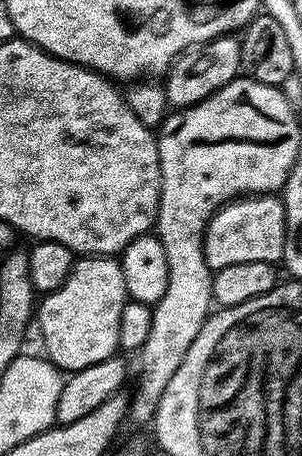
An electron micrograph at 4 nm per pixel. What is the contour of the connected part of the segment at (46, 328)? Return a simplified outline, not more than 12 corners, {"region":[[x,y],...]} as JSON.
{"region":[[82,256],[36,306],[67,373],[113,357],[128,301],[121,261]]}

